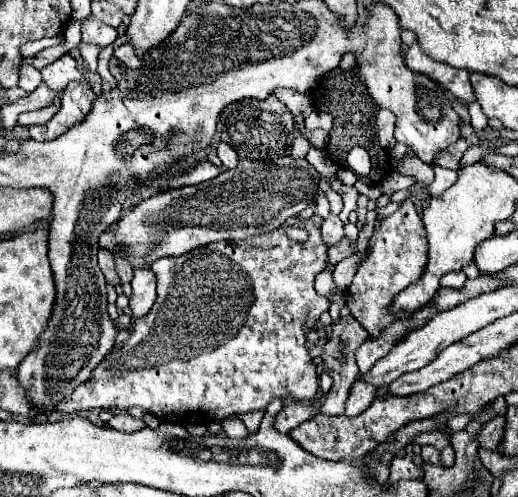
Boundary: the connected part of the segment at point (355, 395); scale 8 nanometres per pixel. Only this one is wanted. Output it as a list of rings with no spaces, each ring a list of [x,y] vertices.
[[[358,377],[350,387],[350,395],[346,401],[346,415],[348,417],[360,415],[374,401],[374,395],[376,395],[376,387],[368,385],[362,377]]]

